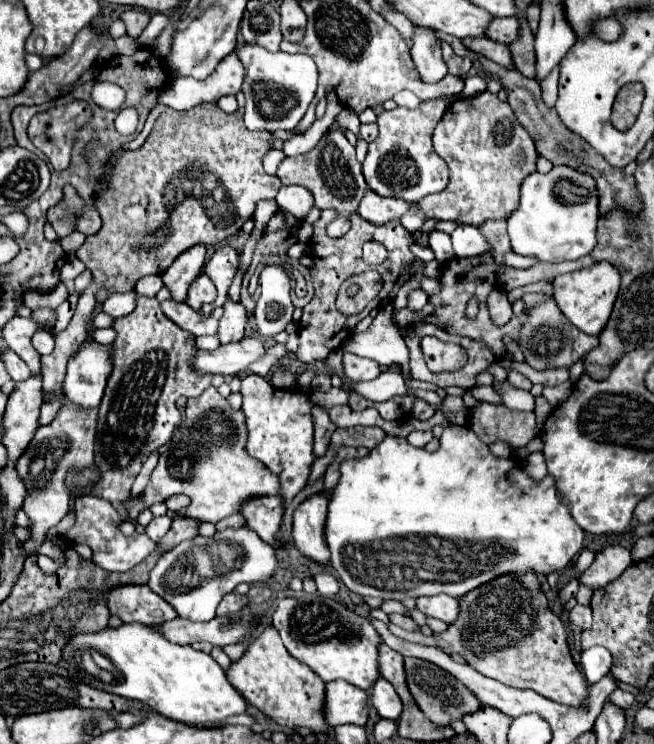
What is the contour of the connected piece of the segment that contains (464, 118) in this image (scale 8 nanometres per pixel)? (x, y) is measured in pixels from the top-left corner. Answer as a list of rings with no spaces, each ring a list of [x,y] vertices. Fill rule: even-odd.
[[[482,92],[478,96],[452,102],[434,130],[434,150],[448,164],[450,182],[442,192],[424,196],[414,208],[410,208],[410,212],[400,218],[404,228],[410,232],[420,230],[426,220],[450,220],[470,226],[482,226],[488,220],[508,220],[518,208],[522,180],[528,174],[536,172],[538,152],[534,148],[534,142],[530,140],[530,134],[518,124],[508,102],[500,102],[498,96],[492,92]]]

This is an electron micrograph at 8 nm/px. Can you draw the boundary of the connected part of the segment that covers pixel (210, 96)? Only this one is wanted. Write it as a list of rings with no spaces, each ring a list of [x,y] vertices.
[[[232,52],[226,56],[216,70],[202,82],[194,78],[176,78],[160,94],[158,104],[164,104],[172,110],[184,112],[198,104],[218,102],[226,94],[238,94],[244,80],[244,66],[238,56]]]

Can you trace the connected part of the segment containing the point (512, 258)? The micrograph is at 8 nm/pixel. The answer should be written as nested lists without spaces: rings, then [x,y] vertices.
[[[506,252],[506,254],[504,254],[504,260],[502,260],[502,264],[504,264],[504,266],[510,266],[510,268],[530,268],[534,262],[536,262],[536,260],[518,256],[518,254],[514,254],[514,252]]]

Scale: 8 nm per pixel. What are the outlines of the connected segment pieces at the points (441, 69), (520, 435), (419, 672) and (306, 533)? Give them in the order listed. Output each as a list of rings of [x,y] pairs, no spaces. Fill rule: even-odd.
[[[416,28],[412,34],[412,48],[410,56],[422,80],[438,82],[448,74],[448,68],[442,60],[440,40],[434,36],[430,28]]]
[[[478,402],[478,406],[470,410],[470,416],[470,428],[484,444],[504,440],[514,448],[524,448],[538,432],[532,412],[516,412],[506,406]]]
[[[406,658],[404,666],[406,666],[408,688],[410,688],[416,704],[418,704],[418,708],[422,708],[426,718],[432,720],[434,724],[450,726],[452,720],[462,720],[466,714],[474,714],[476,710],[482,708],[478,704],[478,700],[464,688],[462,682],[458,682],[448,672],[442,672],[442,668],[438,668],[436,664],[430,664],[430,662],[424,662],[424,660]]]
[[[318,492],[306,498],[294,510],[294,522],[292,522],[294,546],[302,556],[320,566],[330,564],[330,550],[326,548],[326,534],[324,534],[326,512],[328,512],[328,500],[324,498],[322,492]]]

